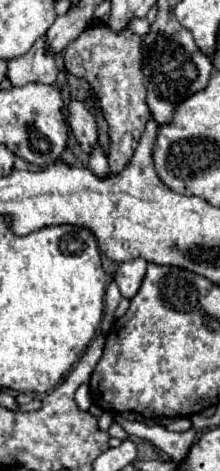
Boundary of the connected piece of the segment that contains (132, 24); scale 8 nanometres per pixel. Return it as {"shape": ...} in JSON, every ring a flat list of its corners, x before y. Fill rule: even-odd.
{"shape":[[133,17,133,19,129,19,127,29,137,33,139,37,145,37,149,33,149,21,147,21,147,17]]}

